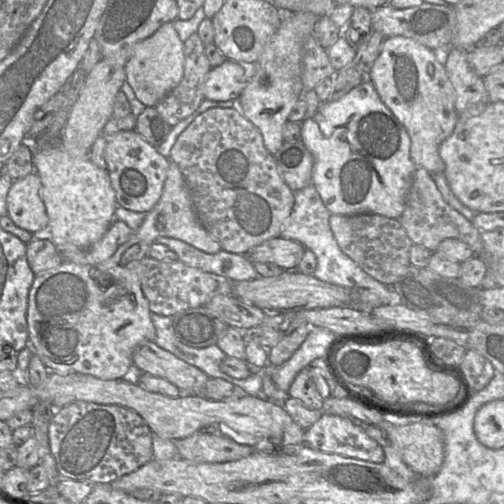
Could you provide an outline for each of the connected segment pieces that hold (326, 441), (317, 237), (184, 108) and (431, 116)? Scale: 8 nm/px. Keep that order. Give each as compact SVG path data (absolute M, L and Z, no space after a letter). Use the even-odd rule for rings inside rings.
M322 413L321 417L305 430L304 444L324 453L339 454L373 463L383 463L383 448L359 425L345 416Z
M311 183L305 188L294 192L293 209L279 236L284 239L297 241L315 254L317 266L312 274L315 278L351 289L363 289L359 290L358 303L353 306L361 309L373 309L381 305L401 304L400 296L392 287L368 275L340 249L330 227L330 215L331 213L323 203L320 194L313 183Z
M197 33L192 34L185 42L183 42L184 51L184 74L180 83L155 107L162 118L174 127L186 117L194 113L204 97L204 84L211 66L205 55L205 45Z
M386 37L366 79L373 83L381 100L405 127L411 139L411 158L416 166L425 168L430 173L444 173L445 163L439 155L439 147L453 133L459 114L455 110L454 90L446 68L437 60L434 50L412 38Z

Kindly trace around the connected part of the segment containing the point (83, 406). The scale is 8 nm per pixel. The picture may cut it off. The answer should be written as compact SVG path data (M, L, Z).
M78 401L56 409L49 425L49 444L61 478L111 483L153 459L153 432L134 410Z

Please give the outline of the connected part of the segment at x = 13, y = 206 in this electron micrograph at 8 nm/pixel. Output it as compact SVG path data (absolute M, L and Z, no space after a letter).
M36 172L13 181L6 202L7 215L16 226L33 235L46 233L49 218L41 198L41 180Z

